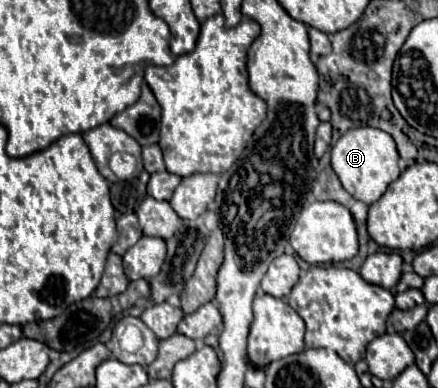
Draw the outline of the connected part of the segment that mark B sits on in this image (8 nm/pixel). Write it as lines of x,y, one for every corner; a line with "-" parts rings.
375,127
349,129
331,149
331,167
339,175
339,181
355,199
367,205
377,201
385,193
389,183
393,183
399,177
397,161
399,155
393,137

